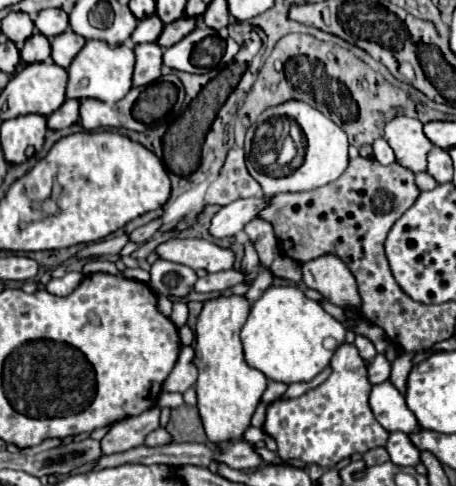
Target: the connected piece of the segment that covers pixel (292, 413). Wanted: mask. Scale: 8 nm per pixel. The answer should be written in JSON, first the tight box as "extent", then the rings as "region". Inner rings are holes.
{"extent":[265,344,389,468],"region":[[[341,344],[331,358],[331,376],[317,388],[307,390],[295,400],[275,400],[267,410],[265,432],[277,440],[277,452],[283,460],[303,460],[323,468],[335,466],[339,460],[371,448],[385,446],[389,432],[371,416],[367,404],[371,384],[367,380],[367,364],[359,356],[355,344]]]}

